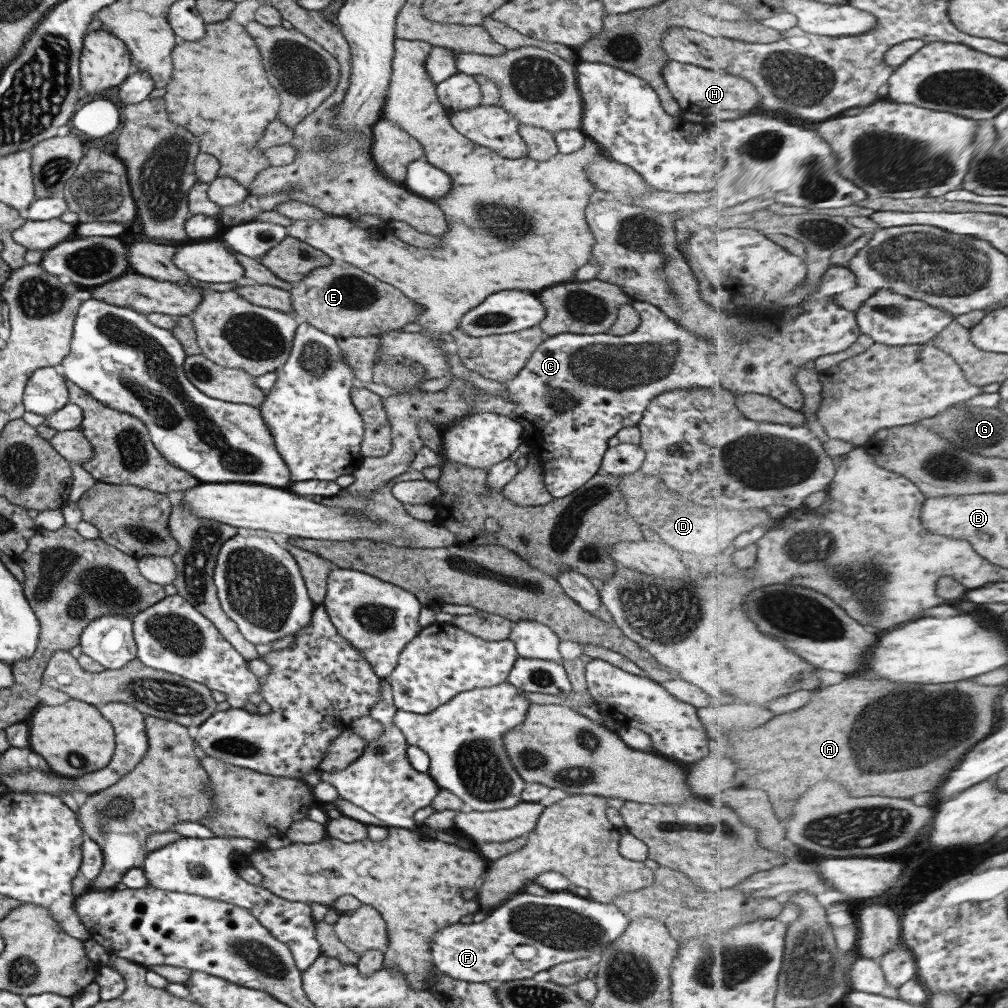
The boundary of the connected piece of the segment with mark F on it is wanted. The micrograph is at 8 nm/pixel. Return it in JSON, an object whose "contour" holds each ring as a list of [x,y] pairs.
{"contour":[[[547,891],[547,894],[544,896],[536,896],[531,895],[530,893],[519,892],[517,894],[513,894],[509,896],[509,899],[505,899],[502,904],[499,904],[492,908],[492,913],[489,915],[485,915],[485,918],[481,920],[479,923],[455,923],[451,924],[437,933],[433,933],[433,937],[431,937],[431,943],[429,943],[429,954],[431,954],[431,962],[433,962],[433,966],[441,973],[457,980],[462,980],[465,982],[482,982],[488,984],[498,984],[499,982],[505,982],[509,980],[521,980],[531,978],[533,974],[536,972],[541,972],[541,970],[549,970],[552,966],[557,964],[561,964],[563,962],[571,962],[571,960],[579,959],[579,958],[589,958],[589,956],[593,956],[593,954],[600,954],[601,950],[605,950],[605,946],[610,944],[616,938],[621,936],[623,930],[625,930],[625,926],[628,925],[628,918],[615,906],[611,903],[600,903],[595,902],[593,899],[589,899],[587,897],[580,897],[574,895],[569,891]]]}

